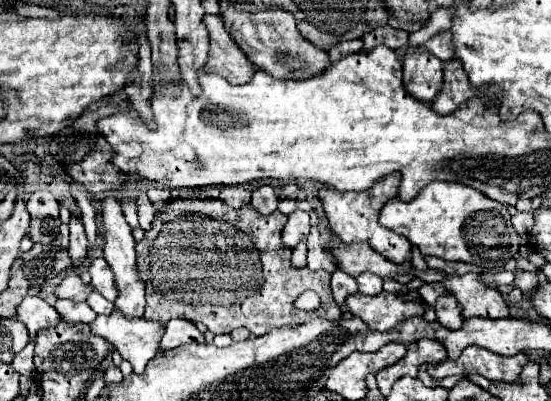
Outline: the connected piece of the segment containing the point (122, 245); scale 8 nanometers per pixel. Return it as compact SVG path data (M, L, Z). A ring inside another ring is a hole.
M107 197L101 201L103 205L103 225L105 225L105 249L103 255L109 263L109 267L113 269L115 275L115 283L119 287L119 297L115 301L115 307L127 317L143 317L145 311L145 281L141 279L139 271L137 271L137 255L135 255L135 239L131 233L131 227L127 225L123 213L121 213L121 205L115 197Z

